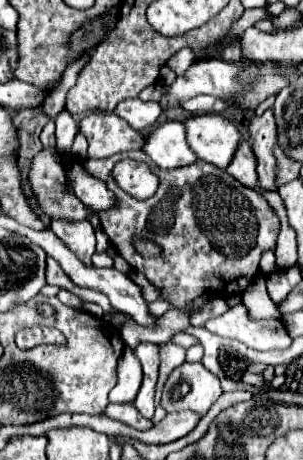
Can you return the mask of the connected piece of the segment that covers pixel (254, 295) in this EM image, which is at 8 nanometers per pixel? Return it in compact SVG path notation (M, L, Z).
M263 276L255 278L255 282L243 292L243 304L247 304L247 310L251 310L253 318L271 318L277 314L277 308L267 294Z

